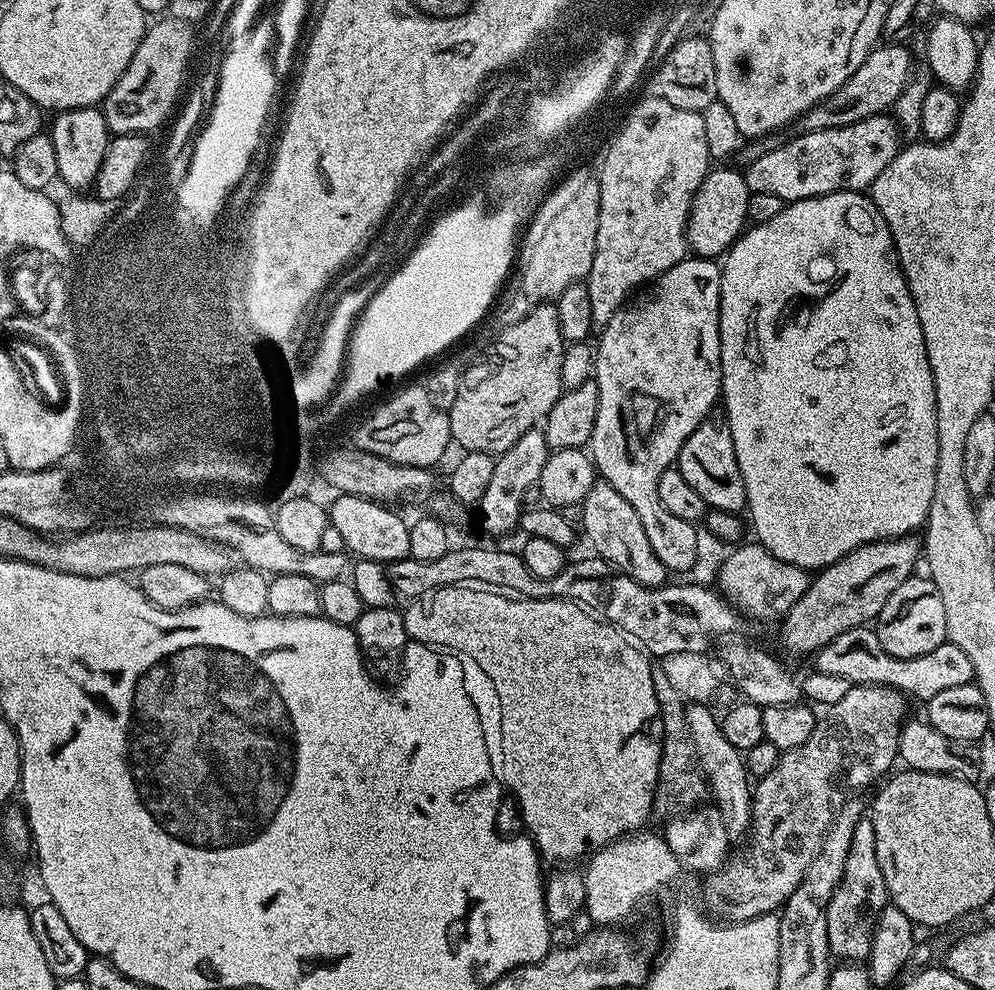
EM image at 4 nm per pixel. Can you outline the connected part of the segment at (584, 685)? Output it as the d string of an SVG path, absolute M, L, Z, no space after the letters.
M457 586L455 588L437 588L429 592L427 596L413 599L409 604L412 605L410 605L409 608L405 607L403 609L404 625L406 626L406 634L408 635L409 641L418 644L427 644L446 652L459 654L465 661L471 662L473 665L476 663L477 666L488 675L488 680L492 683L492 688L496 691L497 698L500 699L500 756L498 752L498 768L502 773L502 784L520 808L520 817L523 820L523 827L526 829L527 835L531 836L533 844L536 845L537 852L540 853L545 861L553 860L553 862L556 863L556 866L568 866L573 862L576 862L572 860L582 859L581 861L583 861L585 858L591 857L592 853L597 852L599 848L605 848L607 844L613 844L615 840L620 839L622 836L629 835L633 832L639 832L647 825L644 823L646 823L647 820L650 820L650 817L653 815L656 782L658 780L659 756L662 752L663 744L663 728L658 701L654 694L653 679L651 677L651 670L654 667L653 661L649 659L633 641L629 640L628 637L625 636L620 629L615 628L614 625L604 624L600 620L595 620L593 616L586 614L579 606L571 604L568 600L557 600L555 598L549 598L547 600L526 600L523 598L513 598L499 592L490 592L482 588L465 588L463 586Z

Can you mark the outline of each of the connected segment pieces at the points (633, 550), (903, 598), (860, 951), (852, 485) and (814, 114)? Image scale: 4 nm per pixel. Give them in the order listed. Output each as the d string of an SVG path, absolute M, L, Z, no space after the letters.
M603 478L597 479L594 486L590 486L590 494L586 494L583 509L585 520L582 527L582 536L592 543L592 548L608 564L613 564L617 573L634 578L647 588L659 588L669 579L670 573L662 562L658 562L658 554L646 539L646 530L642 530L642 522L638 522L638 514L614 490L614 486L607 484Z
M920 574L913 575L882 606L880 615L874 621L874 631L878 642L898 658L918 658L922 654L930 654L937 646L948 640L946 630L946 606L942 606L942 594L938 594L938 586L930 578L924 580Z
M861 818L858 826L854 826L854 836L850 838L850 854L846 854L846 870L834 890L834 898L828 903L826 914L826 934L828 935L828 951L840 962L864 962L870 954L872 931L876 925L876 914L889 907L886 882L882 878L882 870L878 866L878 850L874 850L874 826L871 819Z
M835 192L818 198L785 203L783 210L775 218L770 218L770 222L752 224L728 249L720 269L720 391L722 412L728 418L730 434L734 438L734 454L738 458L738 470L742 470L742 482L746 486L748 499L746 512L747 515L752 515L752 528L756 531L755 539L767 552L774 554L774 558L805 570L828 568L834 562L838 562L838 558L850 554L850 550L858 546L875 540L895 540L897 536L906 536L923 529L928 523L930 498L934 494L934 470L938 470L938 418L936 417L934 374L930 370L930 358L926 354L926 338L922 338L922 322L918 322L916 303L908 289L904 272L900 268L900 259L896 257L896 247L892 245L888 223L882 218L872 199L864 192Z
M888 42L873 48L866 62L858 66L856 73L837 92L830 94L819 104L815 104L811 110L800 117L799 131L813 132L838 126L850 126L854 122L862 122L871 116L887 113L914 76L912 56L904 47L905 45L900 42Z

